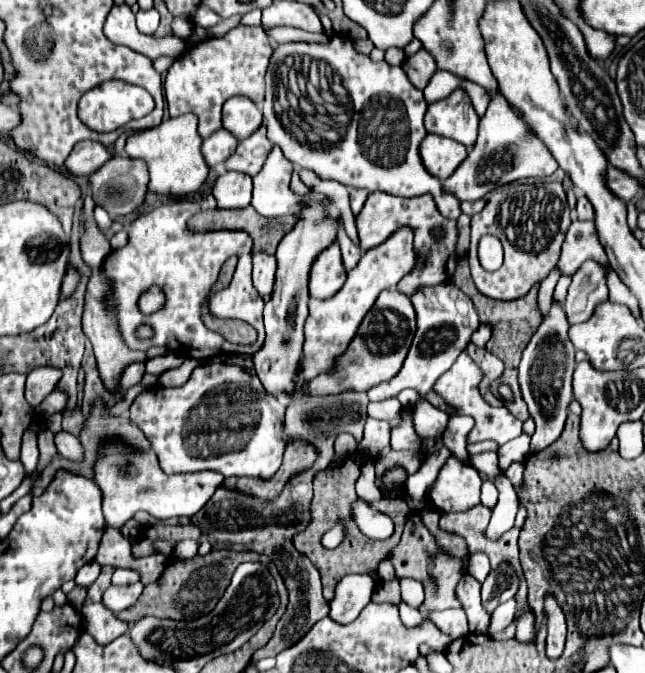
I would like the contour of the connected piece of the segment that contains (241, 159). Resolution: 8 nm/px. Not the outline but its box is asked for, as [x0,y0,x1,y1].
[224,125,272,177]

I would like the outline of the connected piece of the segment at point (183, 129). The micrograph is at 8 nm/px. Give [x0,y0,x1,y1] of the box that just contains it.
[126,113,210,195]

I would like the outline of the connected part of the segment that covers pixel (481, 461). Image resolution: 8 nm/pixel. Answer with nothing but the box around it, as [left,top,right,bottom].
[470,453,498,481]

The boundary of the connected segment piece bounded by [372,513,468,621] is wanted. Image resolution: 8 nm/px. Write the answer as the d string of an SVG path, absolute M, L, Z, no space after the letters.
M410 513L410 515L408 515L406 525L404 525L402 539L400 539L398 547L392 551L392 565L394 565L395 579L392 581L384 581L382 585L378 585L378 587L374 589L374 593L372 593L372 599L374 599L374 601L400 605L400 601L402 601L399 584L400 579L410 577L410 579L420 581L424 587L424 603L422 603L422 607L418 609L424 621L426 621L428 615L434 613L434 611L444 611L461 606L458 597L456 597L456 585L458 585L462 573L464 573L466 567L468 567L468 557L466 557L466 559L456 559L456 561L450 561L448 557L444 557L444 555L438 551L438 545L436 545L434 535L422 525L420 515L416 515L416 513Z

